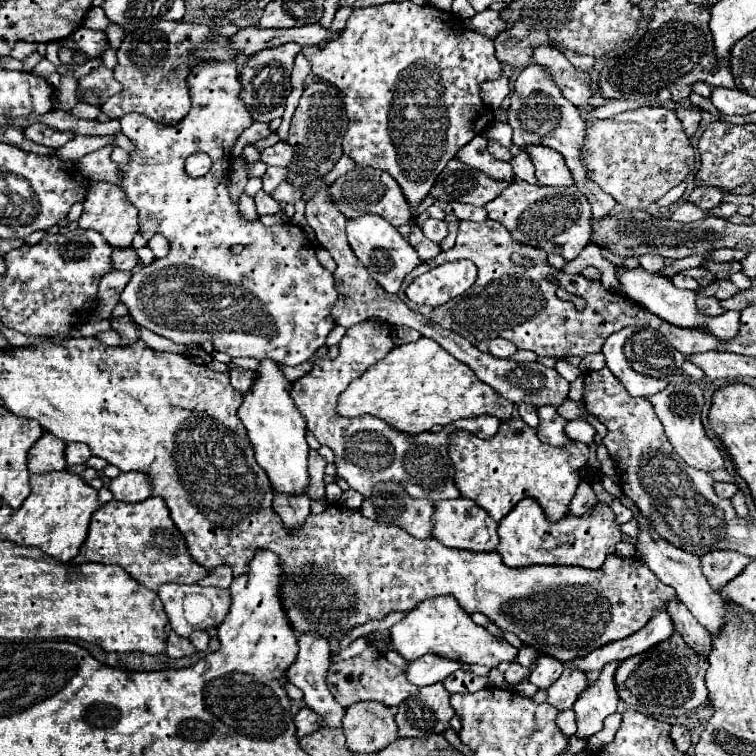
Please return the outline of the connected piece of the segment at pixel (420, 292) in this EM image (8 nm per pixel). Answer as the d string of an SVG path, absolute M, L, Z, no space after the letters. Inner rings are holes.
M452 261L414 279L405 293L416 304L436 307L462 295L474 281L476 265L470 261Z

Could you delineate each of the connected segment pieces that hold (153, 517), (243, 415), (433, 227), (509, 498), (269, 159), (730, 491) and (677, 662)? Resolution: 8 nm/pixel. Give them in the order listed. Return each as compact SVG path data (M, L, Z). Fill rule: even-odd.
M150 497L140 503L122 503L108 501L102 505L90 521L88 537L80 547L74 565L80 563L116 563L120 565L132 579L140 585L156 591L162 583L198 583L208 575L204 567L200 567L194 559L190 559L184 537L174 527L170 519L170 511L160 497Z
M272 359L260 361L256 369L254 387L244 395L238 409L238 419L246 427L246 435L252 443L256 463L268 473L270 483L280 493L306 493L308 485L308 443L306 423L298 407L290 399L290 383Z
M428 218L423 224L423 233L428 239L440 243L448 235L448 223L444 220Z
M508 419L500 425L498 433L490 439L484 441L468 431L456 431L450 435L450 459L454 463L456 469L456 477L454 483L460 491L462 497L468 497L472 501L476 501L482 509L488 511L488 515L496 521L500 521L502 517L506 517L514 505L526 497L532 497L538 501L538 505L544 509L544 515L550 523L560 521L564 515L568 515L568 503L572 501L572 495L576 493L576 487L580 483L580 469L586 465L588 461L588 445L574 441L572 449L562 449L562 447L552 447L546 445L538 439L536 429L528 427L522 419Z
M280 141L260 153L262 163L266 165L276 165L276 167L286 167L292 161L292 149L288 147L286 141Z
M716 481L716 483L714 483L714 491L716 491L716 495L718 495L718 497L722 497L722 499L730 499L730 497L738 491L738 487L736 487L734 483Z
M678 631L672 633L672 639L658 643L652 651L644 651L644 655L634 655L624 659L616 671L616 689L624 703L636 707L636 711L648 717L680 717L696 709L708 699L708 691L704 687L704 671L708 669L708 657L696 655Z

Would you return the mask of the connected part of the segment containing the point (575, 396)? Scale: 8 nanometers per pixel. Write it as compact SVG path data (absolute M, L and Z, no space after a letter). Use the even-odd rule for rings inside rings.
M580 375L580 377L570 385L570 391L568 391L568 399L578 401L580 405L584 405L584 399L582 399L582 381L584 381L584 375Z

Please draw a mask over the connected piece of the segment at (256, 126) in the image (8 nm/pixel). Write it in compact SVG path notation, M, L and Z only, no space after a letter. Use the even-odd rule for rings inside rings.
M252 123L252 125L238 137L238 141L236 141L234 149L232 149L232 155L234 155L234 157L242 155L242 151L244 151L246 145L254 145L258 139L264 139L264 137L270 135L270 133L272 133L272 131L270 131L270 125L268 125L268 123Z

